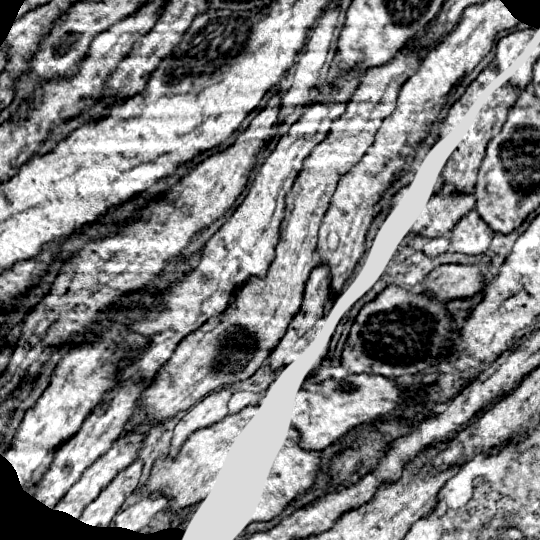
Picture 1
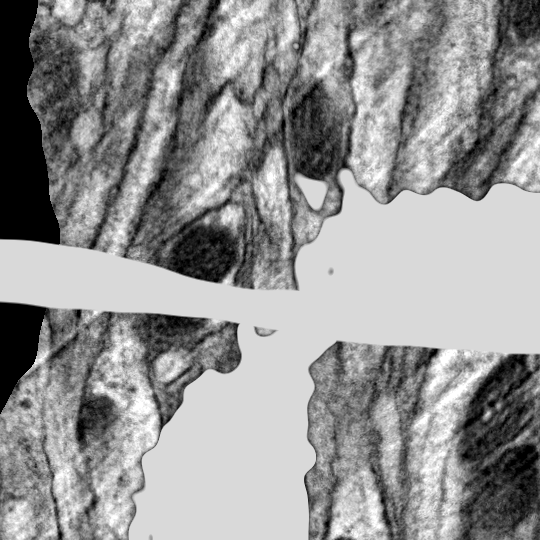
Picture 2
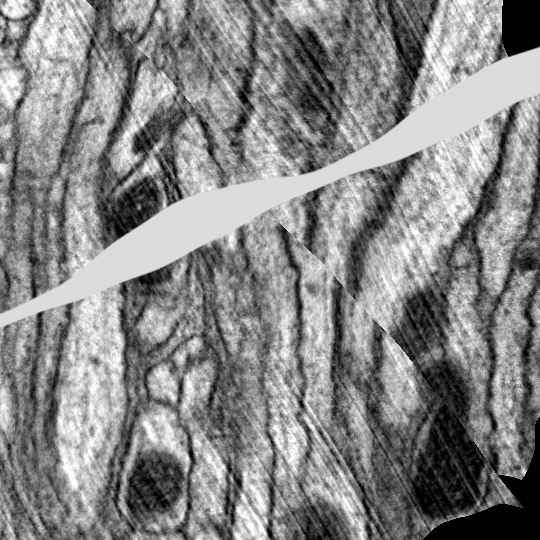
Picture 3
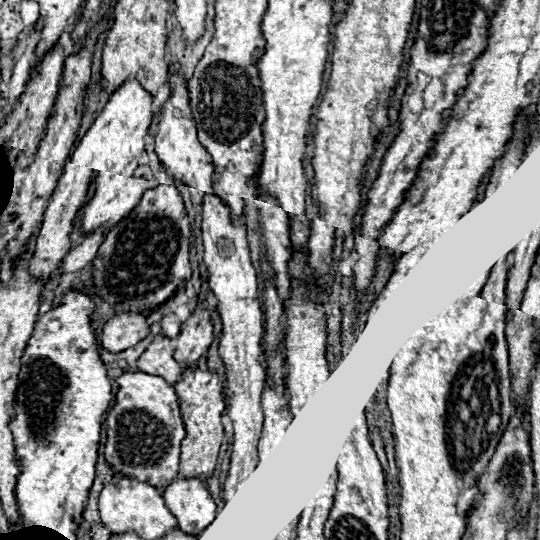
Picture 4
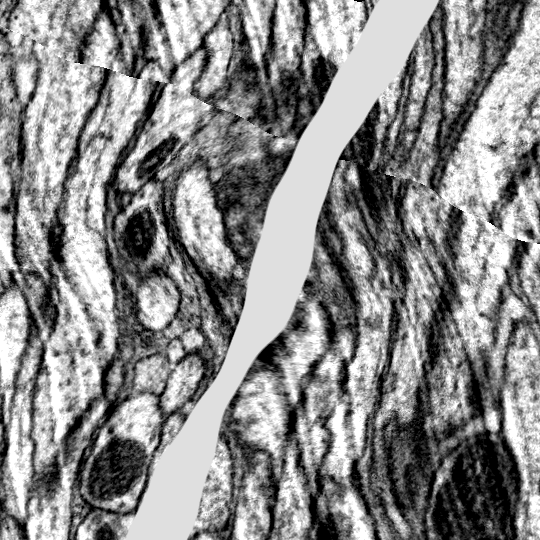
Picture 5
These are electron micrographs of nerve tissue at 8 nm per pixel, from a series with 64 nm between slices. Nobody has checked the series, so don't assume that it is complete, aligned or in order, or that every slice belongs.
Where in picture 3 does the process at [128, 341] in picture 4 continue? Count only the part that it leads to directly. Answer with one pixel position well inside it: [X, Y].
[158, 319]

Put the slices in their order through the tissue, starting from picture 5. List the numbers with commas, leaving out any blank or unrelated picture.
5, 3, 1, 2, 4

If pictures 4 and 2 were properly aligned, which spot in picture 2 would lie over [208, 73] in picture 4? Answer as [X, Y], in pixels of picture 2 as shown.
[300, 91]

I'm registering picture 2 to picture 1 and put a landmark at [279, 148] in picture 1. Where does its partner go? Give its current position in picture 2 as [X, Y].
[377, 368]

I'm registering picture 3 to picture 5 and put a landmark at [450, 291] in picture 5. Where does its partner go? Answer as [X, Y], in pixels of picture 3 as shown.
[392, 221]

